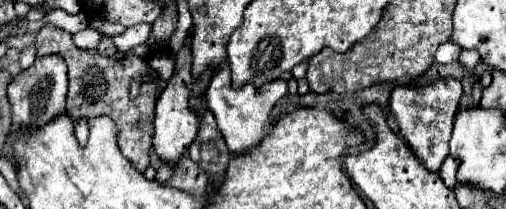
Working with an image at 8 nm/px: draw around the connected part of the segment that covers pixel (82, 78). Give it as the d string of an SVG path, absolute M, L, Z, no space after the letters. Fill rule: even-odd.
M44 25L36 35L36 55L50 55L58 53L68 63L68 99L66 99L66 111L74 119L76 127L86 127L88 117L98 115L110 115L116 121L118 131L118 145L122 149L122 155L130 159L130 163L144 173L150 167L150 147L154 137L154 107L156 99L160 95L160 79L152 75L148 63L134 53L118 55L118 57L106 57L100 55L98 49L80 49L72 41L72 33L58 29L54 25ZM138 81L140 93L138 97L130 97L130 83Z

